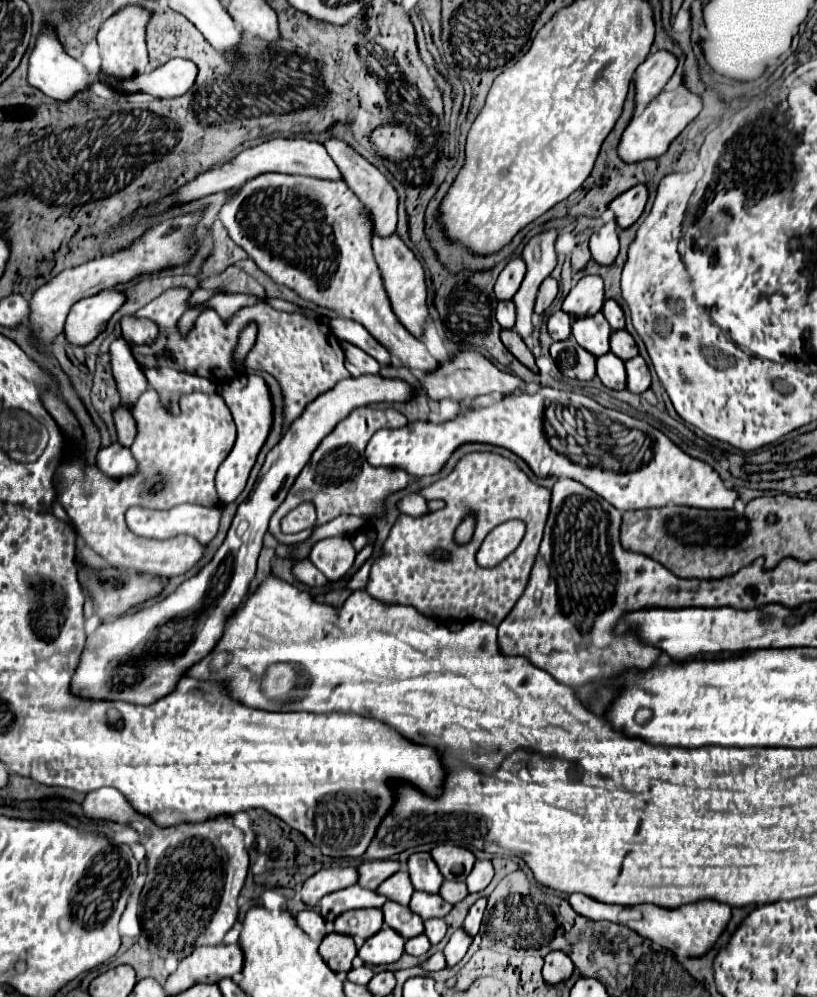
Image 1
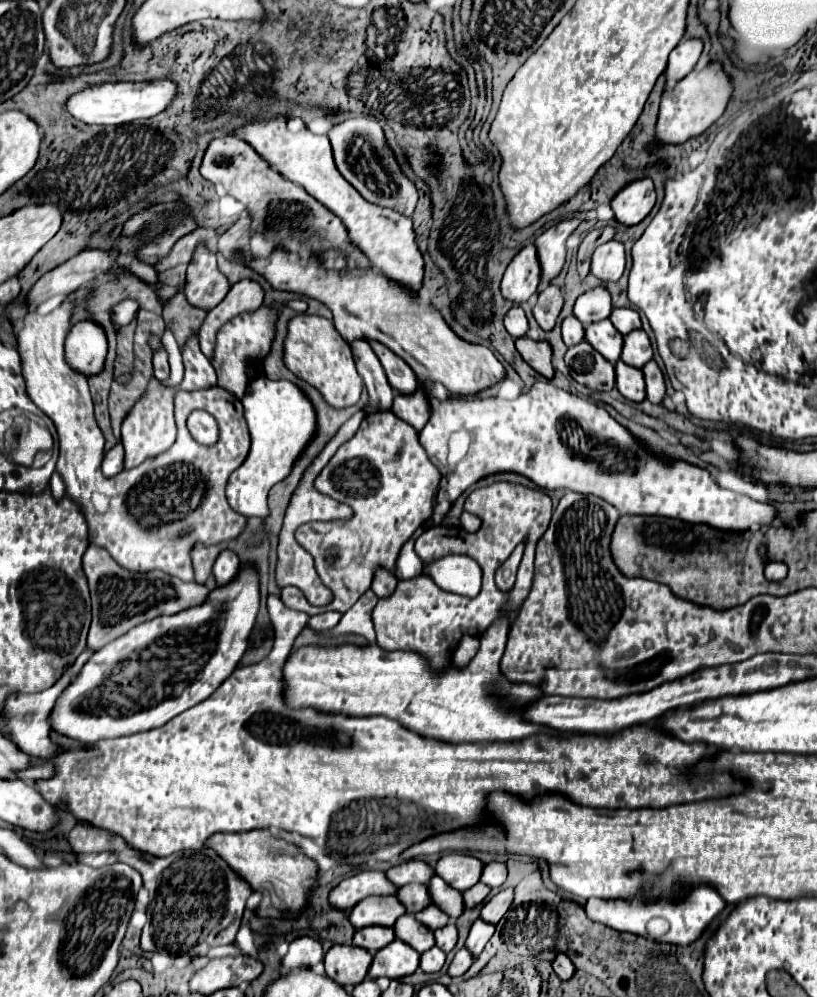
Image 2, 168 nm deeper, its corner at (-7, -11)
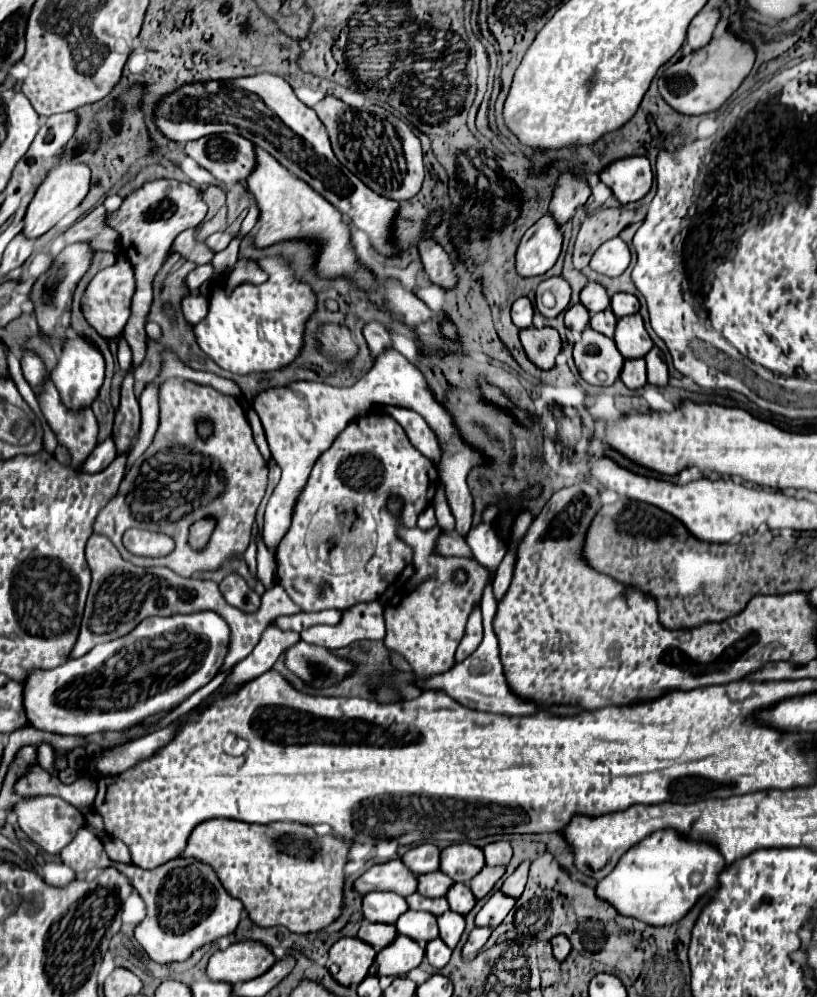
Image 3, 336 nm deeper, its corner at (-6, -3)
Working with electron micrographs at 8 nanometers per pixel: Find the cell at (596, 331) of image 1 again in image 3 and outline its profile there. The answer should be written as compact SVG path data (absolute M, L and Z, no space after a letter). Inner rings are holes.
M602 310L598 314L594 314L590 318L590 328L608 336L608 338L614 338L614 330L616 330L616 316L612 310Z

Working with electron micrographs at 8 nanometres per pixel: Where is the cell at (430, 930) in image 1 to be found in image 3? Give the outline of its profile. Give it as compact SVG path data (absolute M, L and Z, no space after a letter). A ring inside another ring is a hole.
M448 910L446 914L438 916L438 928L442 942L446 942L448 948L454 948L464 932L464 916Z

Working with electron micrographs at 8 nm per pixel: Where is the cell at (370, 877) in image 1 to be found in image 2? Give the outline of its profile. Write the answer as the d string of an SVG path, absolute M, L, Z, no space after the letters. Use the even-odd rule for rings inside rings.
M411 858L411 860L405 860L393 868L387 870L387 878L399 888L399 886L405 886L405 884L411 884L411 882L417 882L417 884L427 884L431 878L433 878L433 868L425 862L425 860L419 860L419 858Z

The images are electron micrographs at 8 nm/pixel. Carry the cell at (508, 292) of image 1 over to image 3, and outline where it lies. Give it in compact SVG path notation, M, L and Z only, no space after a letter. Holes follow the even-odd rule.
M542 216L526 230L516 250L516 274L522 278L540 276L556 264L562 248L562 230L550 218Z

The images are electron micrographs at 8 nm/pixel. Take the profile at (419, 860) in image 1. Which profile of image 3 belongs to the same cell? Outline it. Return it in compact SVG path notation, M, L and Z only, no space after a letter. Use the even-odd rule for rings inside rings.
M452 884L450 890L446 892L446 900L450 904L450 910L458 914L468 914L476 902L466 884Z

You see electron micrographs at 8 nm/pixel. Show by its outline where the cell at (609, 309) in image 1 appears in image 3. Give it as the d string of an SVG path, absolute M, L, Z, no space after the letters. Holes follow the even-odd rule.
M614 294L610 306L612 306L612 312L616 314L616 318L630 316L640 310L640 302L634 294Z

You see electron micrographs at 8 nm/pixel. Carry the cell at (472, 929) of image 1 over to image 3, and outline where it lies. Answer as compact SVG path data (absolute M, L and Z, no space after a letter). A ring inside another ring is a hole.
M528 862L520 864L520 866L516 868L516 872L510 874L510 876L504 880L500 892L506 894L506 896L510 896L510 898L520 898L520 894L522 894L522 890L524 890L524 884L526 884L526 878L528 878L528 866L530 866Z

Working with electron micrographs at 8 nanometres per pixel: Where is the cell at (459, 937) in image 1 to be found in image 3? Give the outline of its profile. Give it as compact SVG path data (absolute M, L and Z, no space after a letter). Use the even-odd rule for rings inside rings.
M494 892L490 896L490 900L482 906L482 910L476 914L474 924L478 928L484 928L484 926L486 928L496 928L506 918L506 914L514 908L514 904L516 904L514 898L506 898L504 894Z

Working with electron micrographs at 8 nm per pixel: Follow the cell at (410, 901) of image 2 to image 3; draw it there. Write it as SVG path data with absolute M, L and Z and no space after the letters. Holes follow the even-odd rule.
M440 870L430 872L430 874L420 874L418 876L418 894L426 896L426 898L438 898L438 896L446 894L450 884L454 884L452 878L446 878L446 874L442 874Z

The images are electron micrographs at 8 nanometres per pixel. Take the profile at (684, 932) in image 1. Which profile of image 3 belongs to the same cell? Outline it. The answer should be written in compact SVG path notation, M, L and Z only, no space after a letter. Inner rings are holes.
M658 830L650 834L646 842L640 842L638 846L634 846L634 850L628 850L622 856L622 862L618 862L618 866L602 882L598 882L596 896L612 904L622 916L636 918L650 926L672 926L680 922L706 892L714 892L718 888L718 876L724 868L726 864L722 862L722 856L718 854L718 850L714 850L714 846L706 846L704 842L686 842L686 838L678 838L674 830Z

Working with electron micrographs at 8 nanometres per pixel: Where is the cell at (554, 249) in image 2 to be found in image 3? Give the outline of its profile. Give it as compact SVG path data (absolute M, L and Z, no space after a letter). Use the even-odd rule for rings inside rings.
M570 174L560 176L552 202L550 202L550 214L554 216L556 224L562 228L572 218L574 210L586 204L590 194L592 190L582 178L574 178Z

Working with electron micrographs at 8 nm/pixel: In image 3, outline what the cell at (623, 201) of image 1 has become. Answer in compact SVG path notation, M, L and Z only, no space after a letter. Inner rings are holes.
M626 158L626 162L614 162L614 166L610 166L610 170L606 170L606 174L602 174L600 178L618 198L620 204L630 204L636 202L640 198L644 198L652 186L652 170L650 170L650 162L648 158Z

